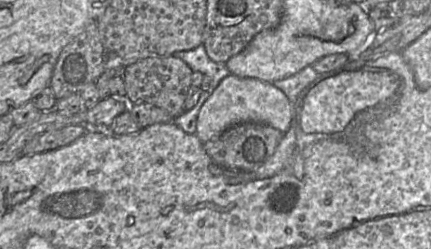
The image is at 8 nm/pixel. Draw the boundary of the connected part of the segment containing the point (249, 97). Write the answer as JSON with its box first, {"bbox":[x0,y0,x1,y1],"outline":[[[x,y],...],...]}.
{"bbox":[196,74,292,142],"outline":[[[229,74],[215,88],[202,105],[196,123],[196,137],[208,142],[228,128],[242,123],[267,124],[280,132],[286,132],[292,121],[292,102],[272,83],[253,78],[240,78]]]}

